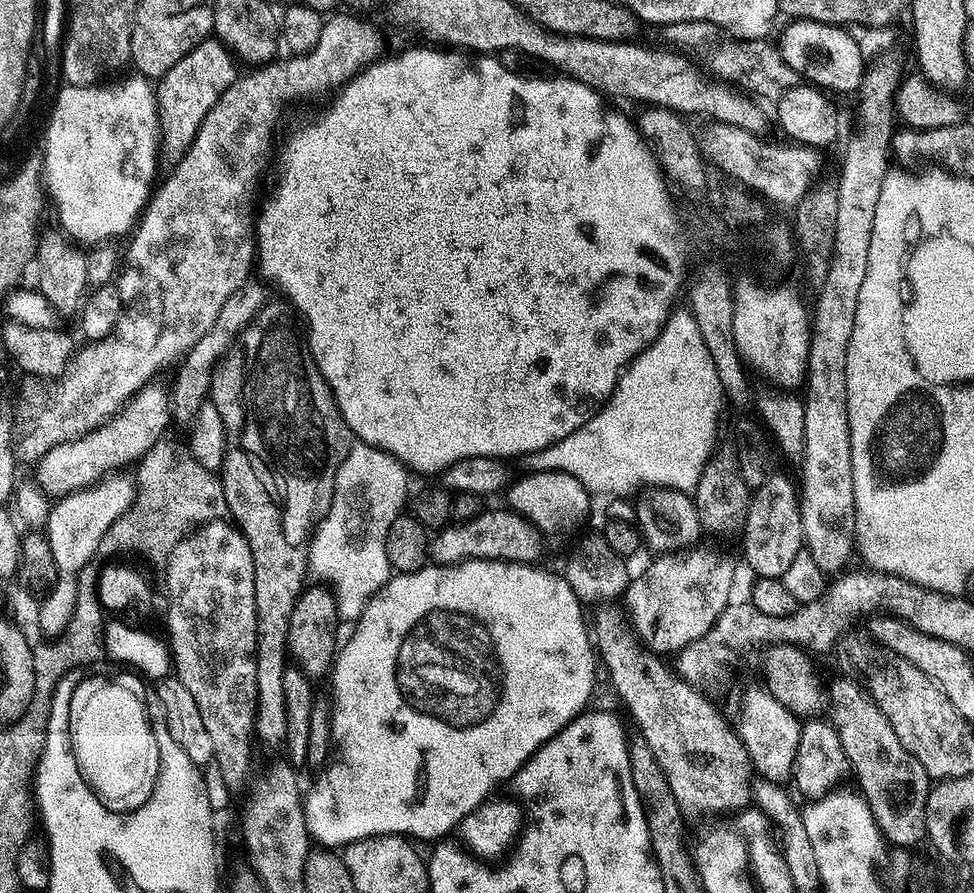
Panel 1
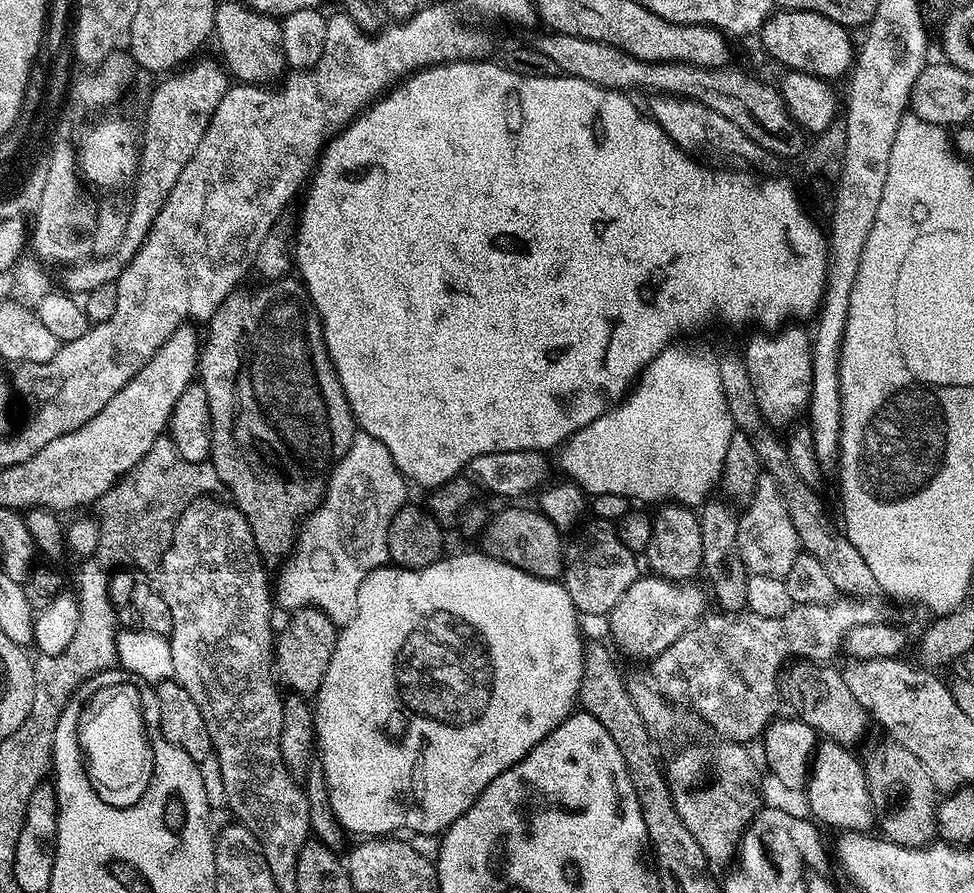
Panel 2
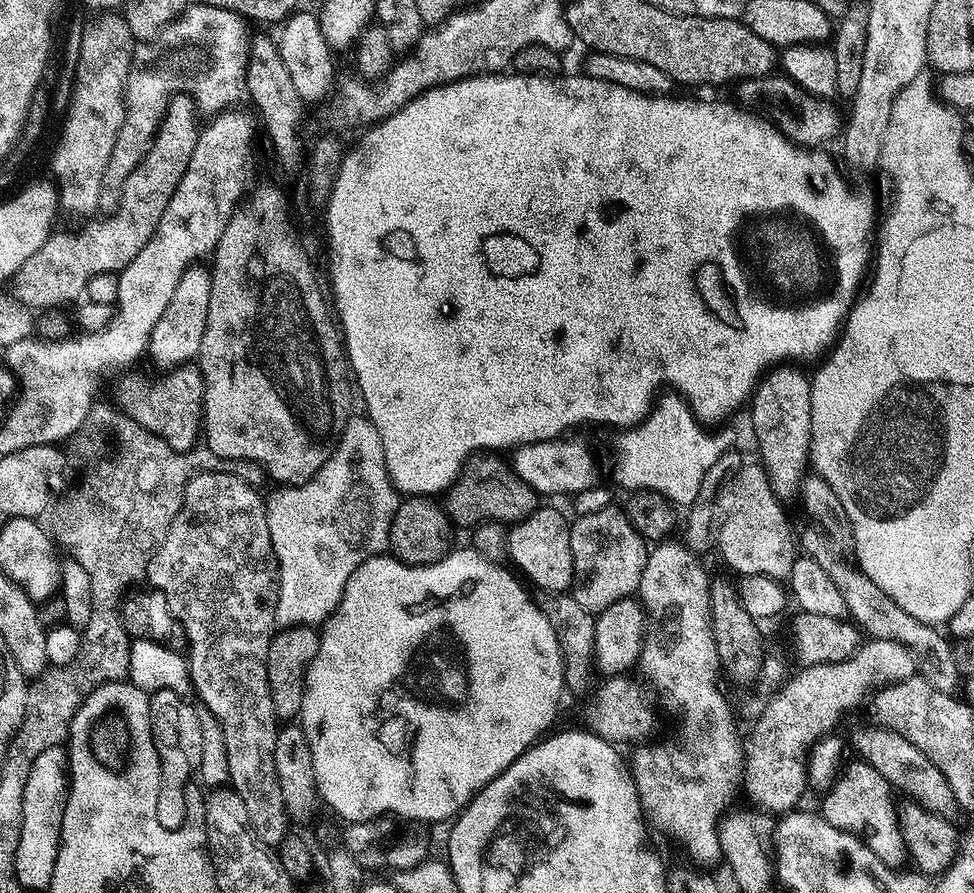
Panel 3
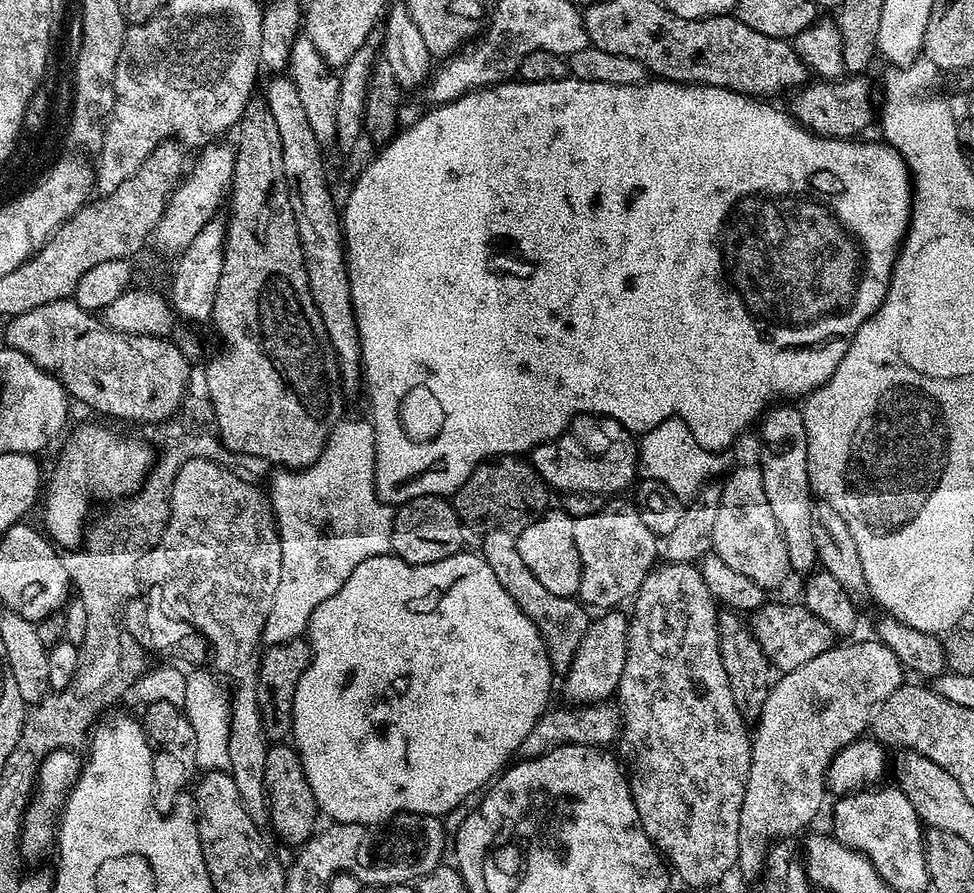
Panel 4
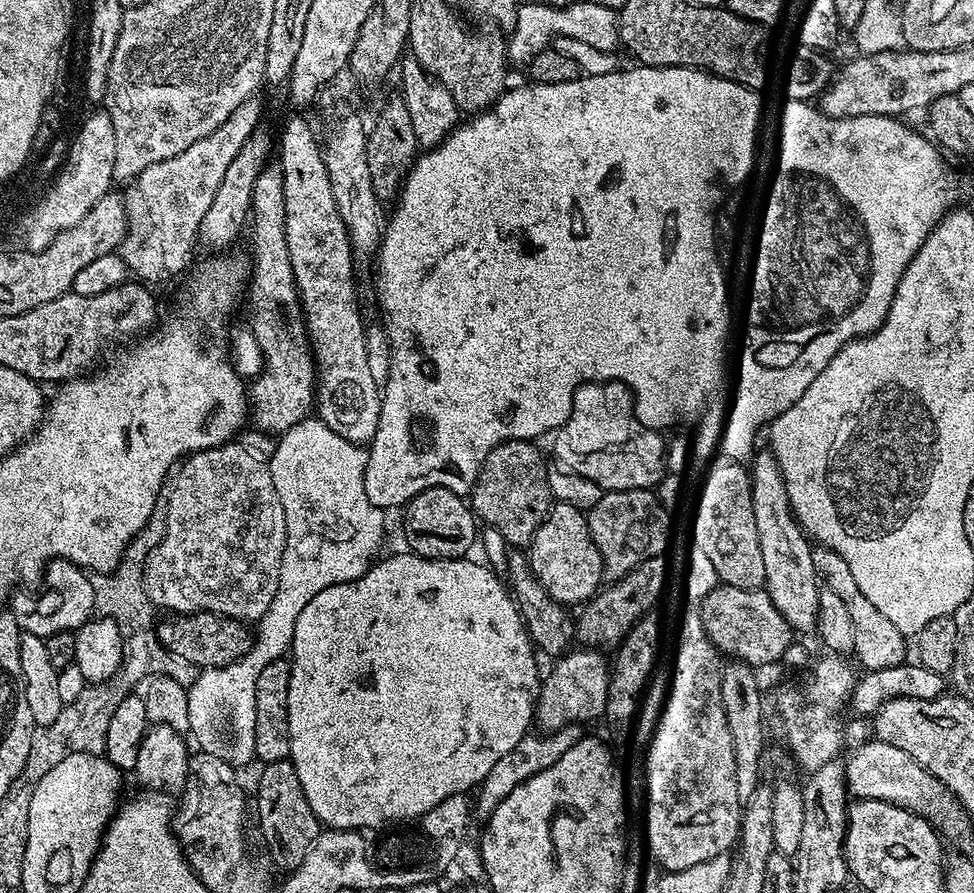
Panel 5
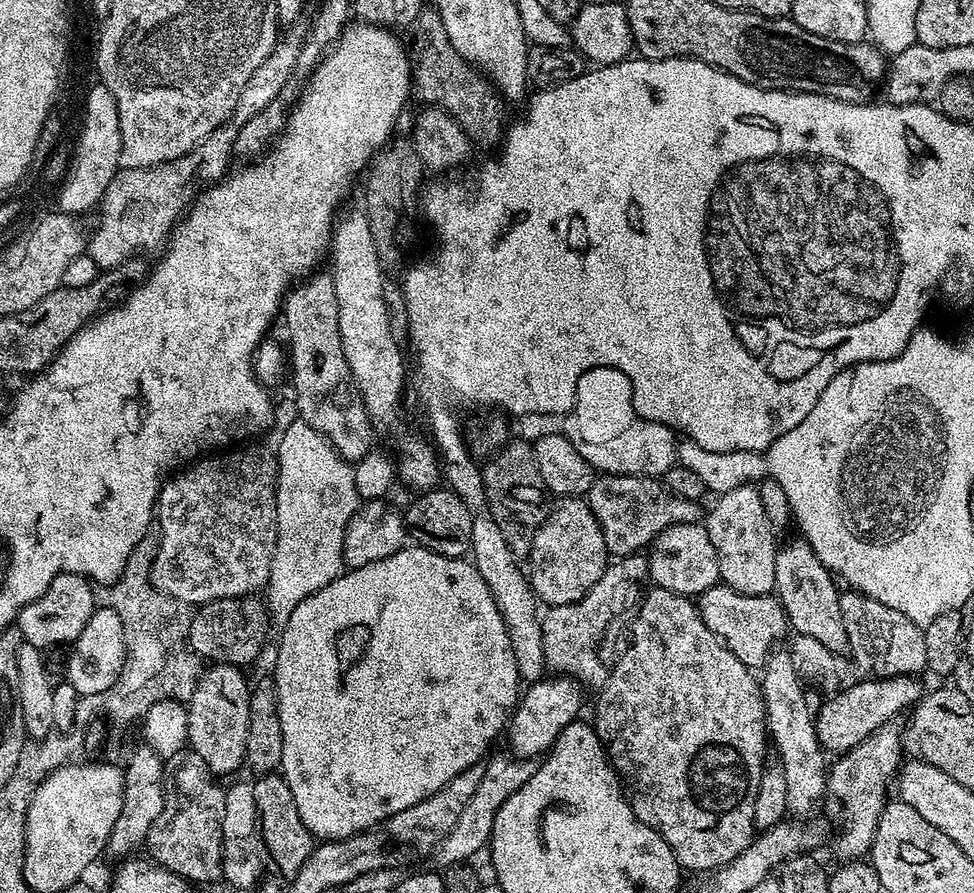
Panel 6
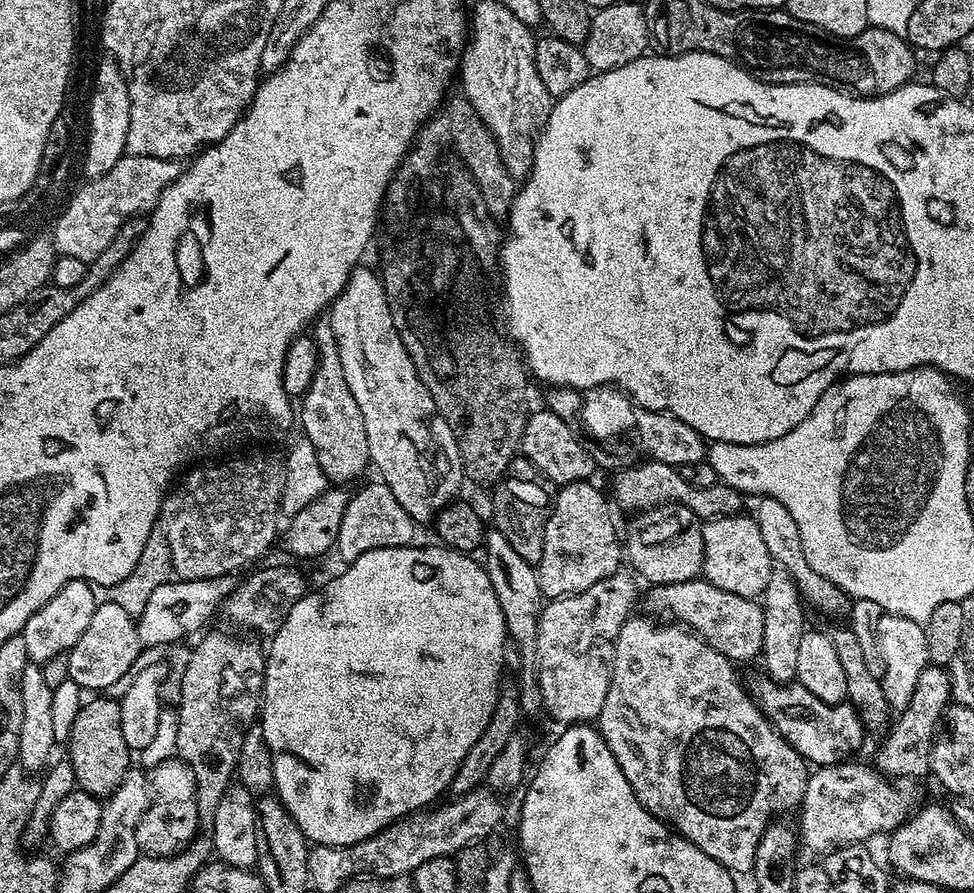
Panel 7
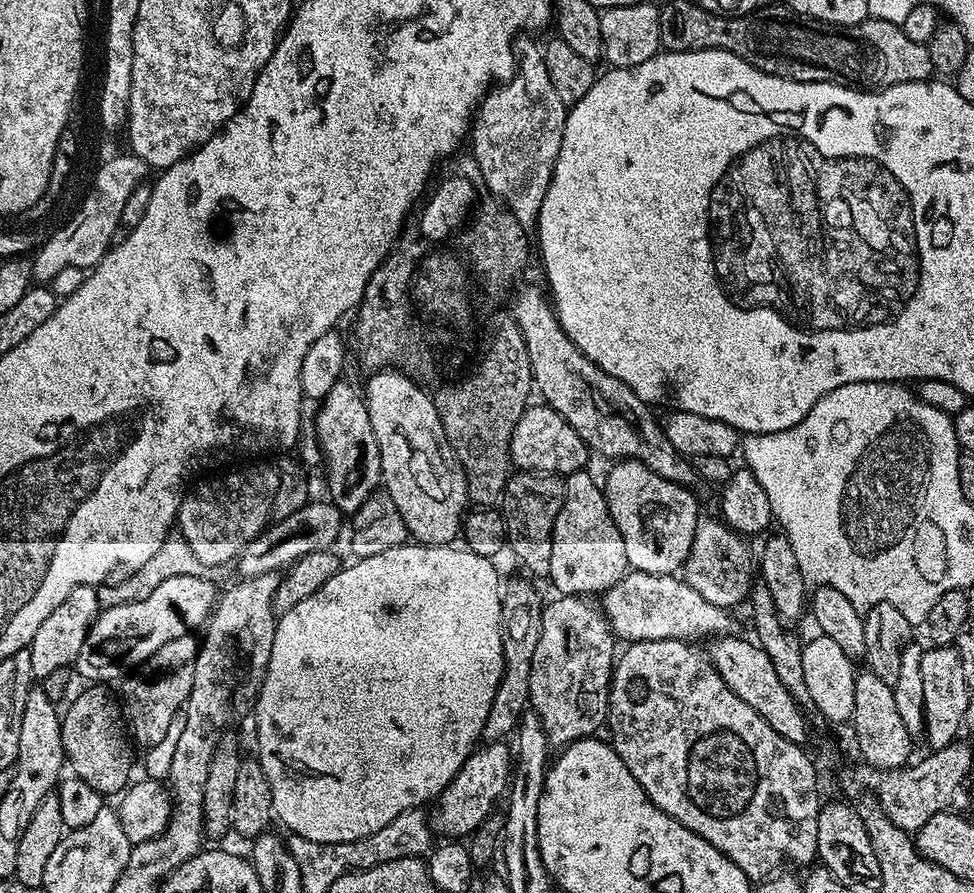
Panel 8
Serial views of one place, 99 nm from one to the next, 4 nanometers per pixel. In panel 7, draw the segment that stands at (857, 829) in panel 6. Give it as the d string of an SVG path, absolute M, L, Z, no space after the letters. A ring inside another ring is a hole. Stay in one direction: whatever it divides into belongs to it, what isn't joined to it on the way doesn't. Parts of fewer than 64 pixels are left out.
M929 666L922 670L919 675L918 686L915 687L914 696L910 704L898 712L898 715L891 721L890 727L883 737L880 749L876 752L875 767L889 778L900 778L896 776L928 776L932 763L932 741L942 723L945 712L950 707L952 700L952 677L943 667Z

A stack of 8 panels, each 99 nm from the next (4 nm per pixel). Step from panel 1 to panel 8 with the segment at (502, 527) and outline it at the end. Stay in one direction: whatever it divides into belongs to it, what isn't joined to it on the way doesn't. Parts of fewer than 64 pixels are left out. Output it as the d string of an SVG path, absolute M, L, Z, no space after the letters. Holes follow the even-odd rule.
M581 470L563 477L564 501L554 522L550 574L547 577L560 596L591 597L592 592L603 594L630 570L626 558L626 542L622 542L622 534L618 526L614 526L614 518L610 518L601 481L595 480L590 473Z

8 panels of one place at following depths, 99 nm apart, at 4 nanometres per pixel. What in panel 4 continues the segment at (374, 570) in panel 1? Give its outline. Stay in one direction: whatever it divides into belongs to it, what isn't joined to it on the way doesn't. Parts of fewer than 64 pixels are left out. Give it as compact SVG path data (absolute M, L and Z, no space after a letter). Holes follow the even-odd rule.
M341 419L328 435L320 457L309 468L271 473L270 503L282 542L282 578L263 643L271 646L301 639L318 606L342 590L342 582L366 558L392 552L393 505L378 498L374 482L376 435L371 419Z

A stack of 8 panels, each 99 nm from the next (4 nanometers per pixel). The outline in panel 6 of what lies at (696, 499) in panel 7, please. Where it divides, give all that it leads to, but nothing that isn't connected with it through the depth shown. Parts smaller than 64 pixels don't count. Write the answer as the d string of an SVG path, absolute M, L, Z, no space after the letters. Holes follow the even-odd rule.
M597 475L587 494L591 512L599 522L609 553L616 558L633 555L651 545L660 532L672 525L694 524L702 516L697 501L682 499L664 487L663 483L650 476Z

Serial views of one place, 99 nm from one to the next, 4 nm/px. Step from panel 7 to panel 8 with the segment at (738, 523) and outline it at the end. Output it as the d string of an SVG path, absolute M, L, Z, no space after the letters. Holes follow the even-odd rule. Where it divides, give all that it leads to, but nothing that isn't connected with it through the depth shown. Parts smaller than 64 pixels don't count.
M702 514L698 518L698 526L694 526L694 542L682 569L682 578L698 590L706 602L732 610L735 604L743 605L749 599L754 583L754 552L752 556L748 549L749 541L743 535L713 516Z

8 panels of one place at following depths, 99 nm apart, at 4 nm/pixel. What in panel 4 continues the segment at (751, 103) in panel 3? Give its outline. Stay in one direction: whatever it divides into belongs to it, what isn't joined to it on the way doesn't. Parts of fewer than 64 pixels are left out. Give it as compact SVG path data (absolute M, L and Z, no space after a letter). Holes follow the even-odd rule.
M852 74L831 82L809 82L787 97L787 111L803 128L818 136L836 136L839 140L859 137L872 120L872 88L863 79L863 75Z

